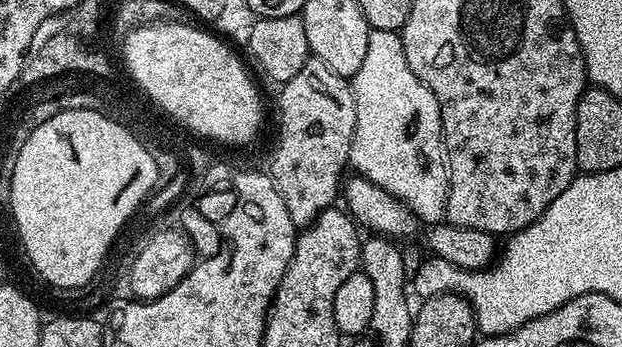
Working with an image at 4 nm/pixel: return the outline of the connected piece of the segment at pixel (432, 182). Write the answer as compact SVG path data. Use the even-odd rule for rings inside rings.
M369 29L366 57L350 85L356 105L356 127L352 141L350 166L359 177L370 180L390 196L412 209L421 223L440 224L445 221L444 209L448 199L448 164L444 152L444 129L438 100L406 64L406 48L402 48L399 33L394 30Z

